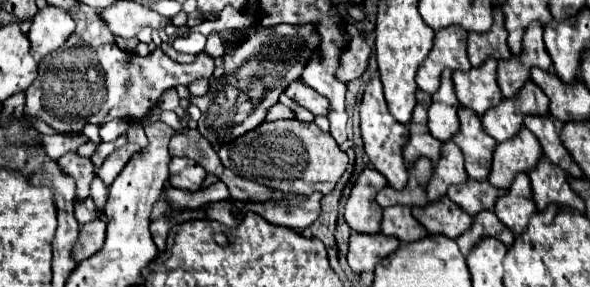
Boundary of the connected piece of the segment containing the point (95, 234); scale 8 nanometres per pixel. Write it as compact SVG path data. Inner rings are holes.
M97 219L83 225L79 225L79 239L73 245L73 259L75 263L81 263L83 259L91 257L103 247L106 237L107 222Z

